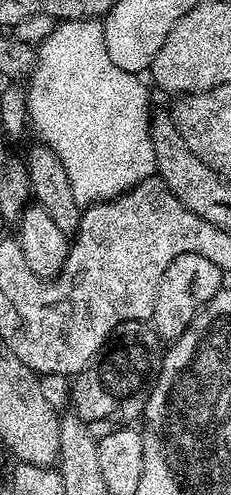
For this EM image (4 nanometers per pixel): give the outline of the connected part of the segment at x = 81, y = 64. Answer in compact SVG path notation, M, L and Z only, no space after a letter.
M100 19L91 20L66 20L58 23L49 37L37 48L37 69L33 71L31 83L27 88L29 98L29 119L32 127L37 128L40 139L55 154L59 154L59 162L63 162L63 167L67 170L67 178L71 178L71 190L75 190L75 198L82 204L102 204L105 200L114 200L125 192L131 191L137 184L150 179L157 171L155 162L155 146L151 146L151 130L149 122L151 119L151 107L149 108L149 92L145 89L145 84L140 75L127 70L119 70L115 62L111 62L111 54L107 54L107 42L105 41L105 25Z

